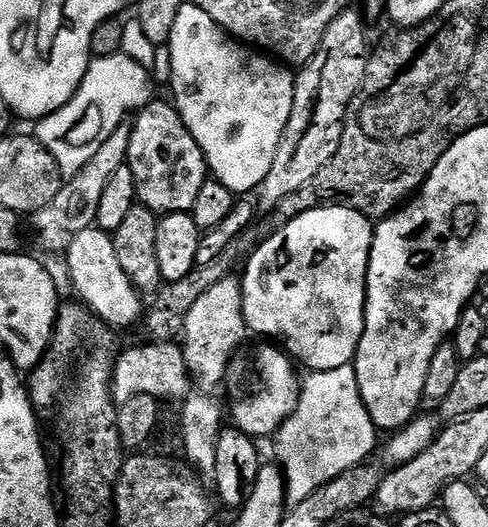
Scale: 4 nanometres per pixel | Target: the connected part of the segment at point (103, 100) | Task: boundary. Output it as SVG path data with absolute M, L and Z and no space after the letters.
M122 51L110 57L90 60L89 70L85 72L83 83L78 87L77 94L72 97L68 105L64 105L51 116L42 117L36 122L35 136L43 143L43 147L47 147L47 151L51 151L51 155L55 155L55 163L59 163L62 178L68 179L76 175L99 151L101 144L129 117L128 113L136 114L154 100L153 81L149 78L148 71L135 58L128 57L127 54L128 52Z

